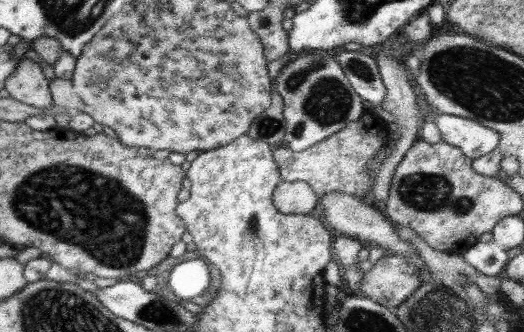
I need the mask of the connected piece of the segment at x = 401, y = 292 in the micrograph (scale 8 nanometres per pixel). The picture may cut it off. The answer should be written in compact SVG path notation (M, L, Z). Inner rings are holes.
M385 254L373 267L363 272L359 290L377 304L393 310L421 285L417 270L401 256Z

